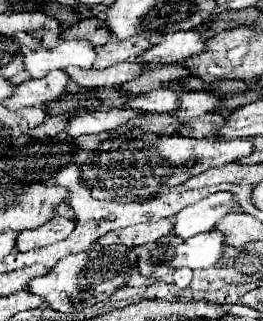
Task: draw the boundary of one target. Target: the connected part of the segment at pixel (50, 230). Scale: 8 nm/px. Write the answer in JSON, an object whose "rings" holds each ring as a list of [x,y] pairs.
{"rings":[[[56,216],[50,222],[46,222],[46,226],[34,228],[34,230],[22,230],[18,234],[18,242],[16,248],[20,252],[28,252],[32,248],[40,248],[40,246],[48,246],[48,244],[56,244],[60,240],[64,240],[72,230],[76,228],[74,220]]]}

